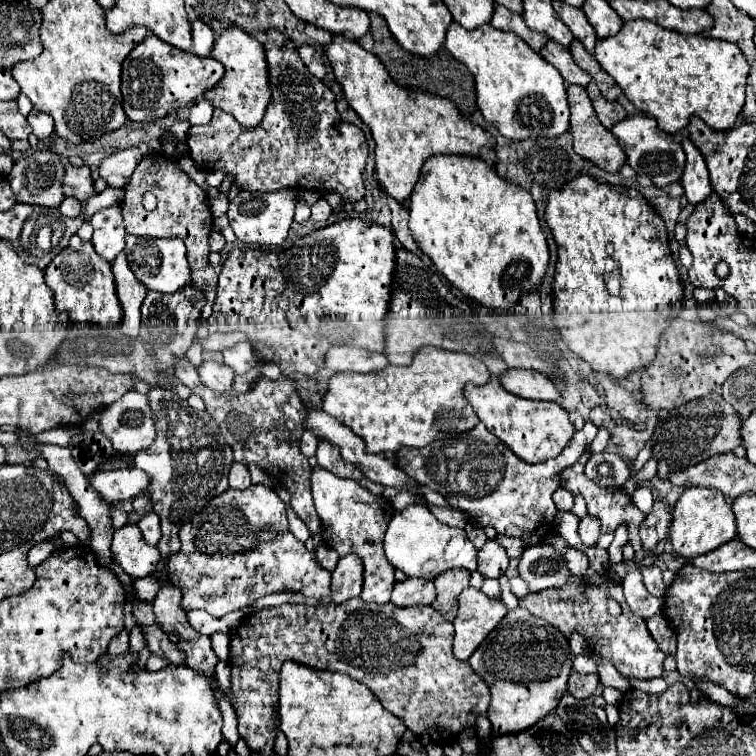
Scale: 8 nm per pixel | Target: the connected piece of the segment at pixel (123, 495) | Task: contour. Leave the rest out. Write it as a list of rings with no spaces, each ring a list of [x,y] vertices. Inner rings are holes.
[[[131,467],[117,471],[95,471],[93,475],[89,475],[89,481],[103,499],[107,499],[109,503],[119,503],[139,497],[149,487],[151,477],[145,471]]]

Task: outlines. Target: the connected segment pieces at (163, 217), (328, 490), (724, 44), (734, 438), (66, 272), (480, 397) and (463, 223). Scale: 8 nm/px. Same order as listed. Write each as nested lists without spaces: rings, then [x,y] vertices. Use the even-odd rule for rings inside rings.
[[[161,153],[145,155],[125,187],[121,209],[129,235],[179,237],[187,245],[187,259],[191,269],[205,269],[209,265],[209,235],[213,231],[213,215],[207,205],[207,193],[195,181],[191,181],[187,173],[181,171],[175,159],[169,159]],[[147,191],[157,197],[157,207],[153,211],[145,211],[141,205],[141,197]]]
[[[323,467],[313,469],[311,483],[313,483],[315,509],[323,523],[325,545],[335,549],[339,555],[357,553],[365,565],[365,583],[363,583],[361,599],[365,603],[379,603],[379,605],[387,603],[391,597],[391,589],[395,585],[395,567],[385,557],[383,537],[395,513],[393,505],[385,497],[377,497],[369,493],[365,487],[361,487],[351,479],[347,481],[335,477],[333,473],[327,473],[327,469]]]
[[[635,19],[623,23],[617,35],[599,39],[595,59],[633,105],[641,113],[655,117],[659,129],[671,135],[685,129],[693,115],[701,117],[711,129],[729,131],[735,127],[745,103],[749,63],[729,41],[681,35],[651,21]]]
[[[717,391],[701,399],[695,399],[679,409],[669,411],[669,415],[665,415],[665,419],[659,421],[655,437],[651,439],[653,457],[659,459],[657,473],[665,479],[669,469],[681,469],[705,461],[707,457],[733,451],[743,441],[739,429],[741,429],[739,413],[735,413],[735,409]]]
[[[77,235],[71,237],[69,245],[51,261],[45,271],[45,281],[55,293],[55,309],[67,311],[69,321],[73,323],[89,323],[99,327],[115,327],[123,319],[123,311],[117,299],[115,279],[111,273],[109,261],[103,261],[91,243],[81,241]]]
[[[493,377],[483,387],[471,383],[465,385],[465,399],[471,403],[481,423],[485,423],[485,427],[495,433],[525,463],[541,463],[551,457],[557,457],[575,435],[575,427],[569,421],[569,413],[559,403],[531,401],[511,395],[501,387],[497,377]]]
[[[433,155],[433,157],[429,157],[421,167],[421,177],[419,177],[419,181],[417,181],[417,185],[409,197],[409,215],[411,215],[409,229],[411,229],[411,235],[413,235],[415,243],[419,245],[419,249],[431,257],[437,271],[441,271],[453,287],[457,287],[463,295],[477,299],[481,305],[503,311],[503,309],[509,309],[511,305],[515,305],[519,301],[521,289],[537,289],[541,285],[545,269],[549,265],[549,249],[547,249],[547,241],[545,241],[545,235],[541,231],[537,213],[535,213],[535,203],[531,199],[531,193],[527,193],[527,189],[523,189],[521,185],[515,185],[515,183],[501,179],[483,159],[469,157],[469,155]]]

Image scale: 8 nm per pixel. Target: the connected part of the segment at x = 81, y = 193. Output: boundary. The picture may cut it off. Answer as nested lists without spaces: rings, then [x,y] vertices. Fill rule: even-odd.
[[[65,165],[65,175],[63,175],[63,193],[67,197],[77,197],[77,199],[89,199],[93,191],[93,181],[91,181],[91,169],[81,165]]]

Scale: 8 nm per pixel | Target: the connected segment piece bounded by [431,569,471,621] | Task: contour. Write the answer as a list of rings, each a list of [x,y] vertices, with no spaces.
[[[451,569],[451,571],[435,577],[437,599],[431,607],[435,611],[443,613],[447,617],[447,621],[455,619],[453,611],[457,609],[457,597],[461,595],[461,591],[465,587],[469,587],[469,577],[471,577],[471,573],[467,569]]]

